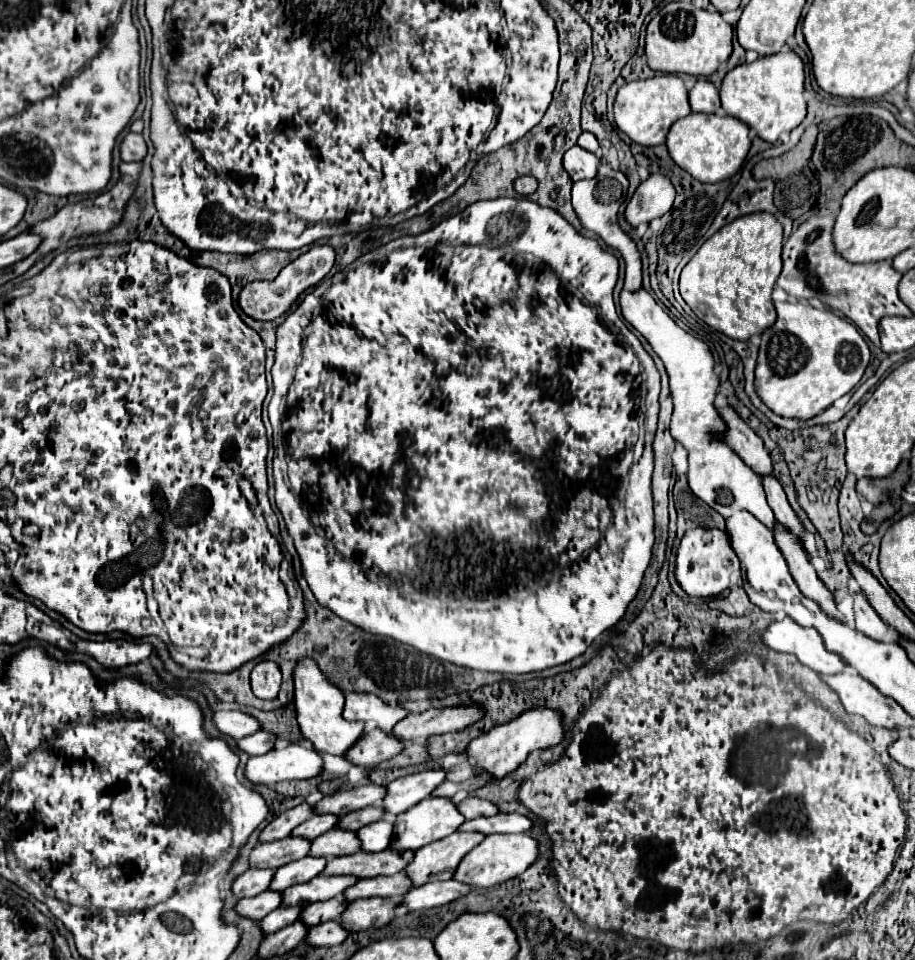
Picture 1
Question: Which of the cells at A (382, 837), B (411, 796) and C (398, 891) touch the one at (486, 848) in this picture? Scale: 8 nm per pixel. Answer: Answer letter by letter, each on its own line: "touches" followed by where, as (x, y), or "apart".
A: apart
B: apart
C: apart

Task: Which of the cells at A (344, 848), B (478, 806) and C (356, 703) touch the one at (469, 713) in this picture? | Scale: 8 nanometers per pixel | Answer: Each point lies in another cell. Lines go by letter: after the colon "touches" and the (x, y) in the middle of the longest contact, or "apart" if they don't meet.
A: apart
B: apart
C: touches (397, 722)

